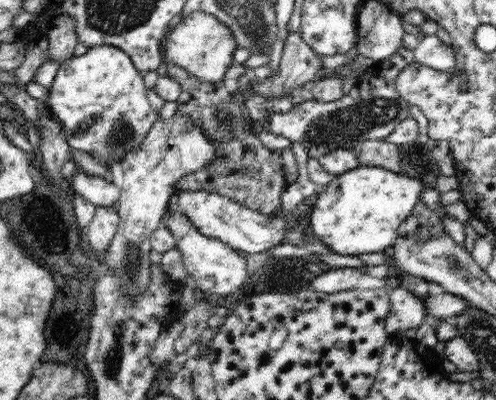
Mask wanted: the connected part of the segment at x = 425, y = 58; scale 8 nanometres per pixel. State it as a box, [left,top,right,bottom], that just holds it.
[413,35,456,72]

